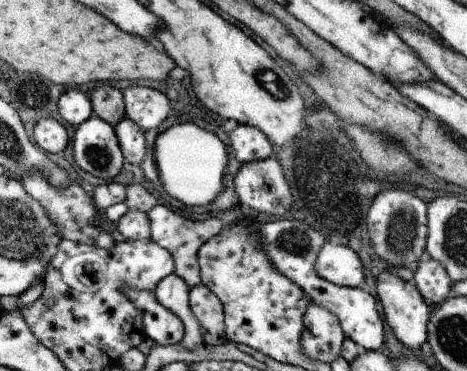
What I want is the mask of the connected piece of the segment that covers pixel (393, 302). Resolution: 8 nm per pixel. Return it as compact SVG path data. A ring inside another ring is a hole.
M389 270L382 271L376 277L375 287L378 299L382 303L384 319L395 333L396 339L399 339L400 343L410 351L420 349L422 344L427 341L427 325L433 308L424 301L424 297L420 295L420 291L416 289L416 285L412 281L405 281Z

